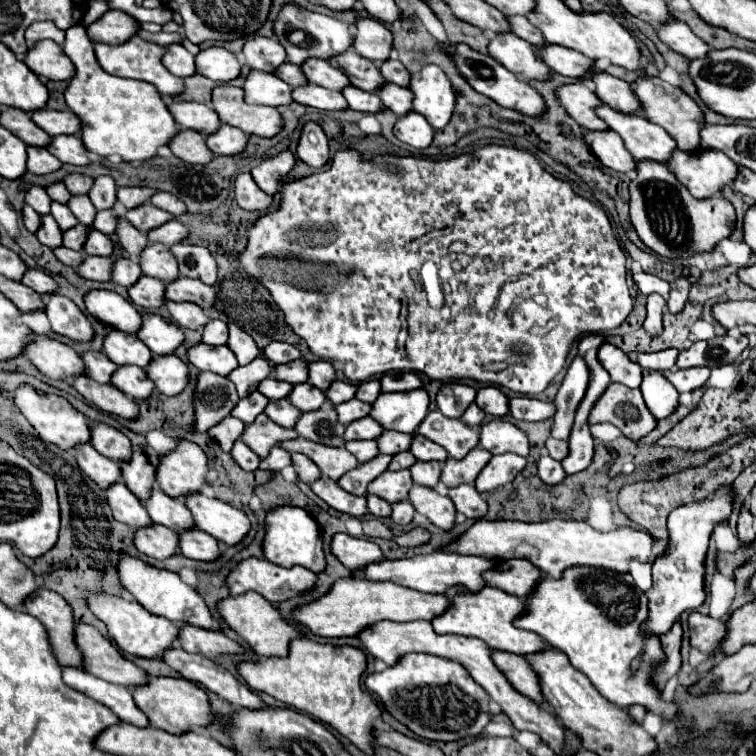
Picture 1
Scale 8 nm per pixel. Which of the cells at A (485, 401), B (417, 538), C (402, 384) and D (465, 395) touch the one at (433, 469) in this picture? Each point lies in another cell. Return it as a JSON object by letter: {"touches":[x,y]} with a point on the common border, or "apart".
{"A":"apart","B":"apart","C":"apart","D":"apart"}

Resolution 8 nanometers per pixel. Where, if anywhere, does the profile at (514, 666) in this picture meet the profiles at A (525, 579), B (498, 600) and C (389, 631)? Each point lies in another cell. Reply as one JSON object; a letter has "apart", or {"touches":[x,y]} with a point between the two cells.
{"A":"apart","B":{"touches":[507,651]},"C":{"touches":[509,681]}}

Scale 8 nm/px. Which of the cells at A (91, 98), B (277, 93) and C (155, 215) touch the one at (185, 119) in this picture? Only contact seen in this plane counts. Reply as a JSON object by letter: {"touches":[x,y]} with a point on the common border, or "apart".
{"A":{"touches":[172,117]},"B":"apart","C":"apart"}

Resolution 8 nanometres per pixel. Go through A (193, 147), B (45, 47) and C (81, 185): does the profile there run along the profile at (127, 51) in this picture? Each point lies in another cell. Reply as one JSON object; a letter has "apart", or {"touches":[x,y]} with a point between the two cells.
{"A":"apart","B":"apart","C":"apart"}

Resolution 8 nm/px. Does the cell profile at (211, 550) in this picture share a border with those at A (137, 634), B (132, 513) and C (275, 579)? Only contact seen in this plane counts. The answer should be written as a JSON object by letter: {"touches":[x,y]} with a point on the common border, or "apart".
{"A":"apart","B":"apart","C":"apart"}

